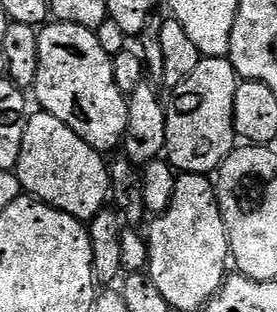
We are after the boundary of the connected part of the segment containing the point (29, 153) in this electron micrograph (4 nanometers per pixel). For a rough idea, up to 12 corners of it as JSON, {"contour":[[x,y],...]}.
{"contour":[[31,113],[16,167],[29,197],[94,218],[108,162],[68,124]]}

